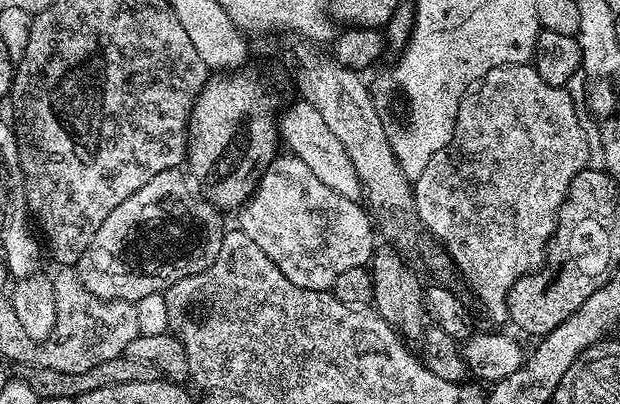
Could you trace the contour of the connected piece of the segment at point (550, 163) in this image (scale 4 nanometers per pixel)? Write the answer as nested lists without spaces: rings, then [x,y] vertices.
[[[531,64],[526,65],[503,65],[494,67],[484,76],[482,83],[477,84],[462,99],[458,107],[458,119],[454,127],[454,135],[430,163],[426,163],[426,168],[422,170],[422,175],[414,183],[416,194],[417,211],[420,216],[419,224],[425,229],[428,228],[434,236],[440,240],[440,249],[446,254],[454,269],[464,276],[464,281],[468,284],[468,289],[480,300],[482,308],[488,312],[488,317],[492,321],[508,321],[508,292],[514,283],[518,283],[528,274],[534,274],[543,270],[546,265],[548,255],[548,241],[557,229],[557,217],[564,201],[570,193],[571,180],[579,172],[588,168],[588,148],[586,147],[586,135],[582,135],[582,123],[578,111],[574,107],[572,97],[568,94],[567,88],[563,85],[551,85],[538,75],[538,71]]]

